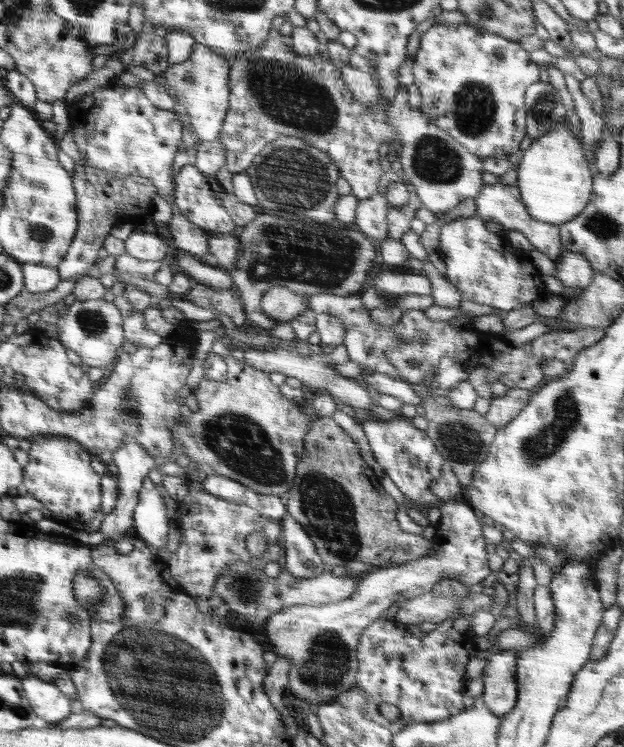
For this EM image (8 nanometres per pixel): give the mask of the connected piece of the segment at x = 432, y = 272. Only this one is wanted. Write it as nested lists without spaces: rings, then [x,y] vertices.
[[[430,258],[423,263],[422,272],[428,276],[432,284],[431,296],[434,298],[434,305],[445,308],[458,309],[463,300],[463,292],[450,283],[445,275],[441,275],[432,264]]]

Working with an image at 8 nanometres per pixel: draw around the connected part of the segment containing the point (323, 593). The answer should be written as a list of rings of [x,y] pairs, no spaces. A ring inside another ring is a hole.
[[[238,560],[232,566],[228,566],[222,572],[222,576],[218,576],[212,592],[223,598],[223,604],[228,610],[236,612],[239,618],[247,620],[250,626],[258,626],[277,612],[298,604],[330,604],[350,598],[356,592],[358,582],[360,582],[358,576],[346,574],[340,577],[325,572],[314,578],[294,578],[283,567],[279,576],[272,578],[267,576],[264,570],[256,570],[250,564]]]

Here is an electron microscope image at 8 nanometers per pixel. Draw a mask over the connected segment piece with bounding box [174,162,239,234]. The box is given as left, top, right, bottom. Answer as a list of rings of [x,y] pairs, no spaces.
[[[192,162],[182,166],[175,177],[175,202],[181,213],[188,218],[189,222],[196,224],[203,230],[212,234],[239,233],[238,226],[233,224],[230,215],[223,206],[225,190],[217,176],[207,176],[197,170]]]

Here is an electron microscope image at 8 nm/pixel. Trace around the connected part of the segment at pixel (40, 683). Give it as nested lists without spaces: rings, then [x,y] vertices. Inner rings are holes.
[[[29,675],[22,681],[26,699],[37,718],[46,724],[60,723],[73,712],[72,699],[51,682]]]

